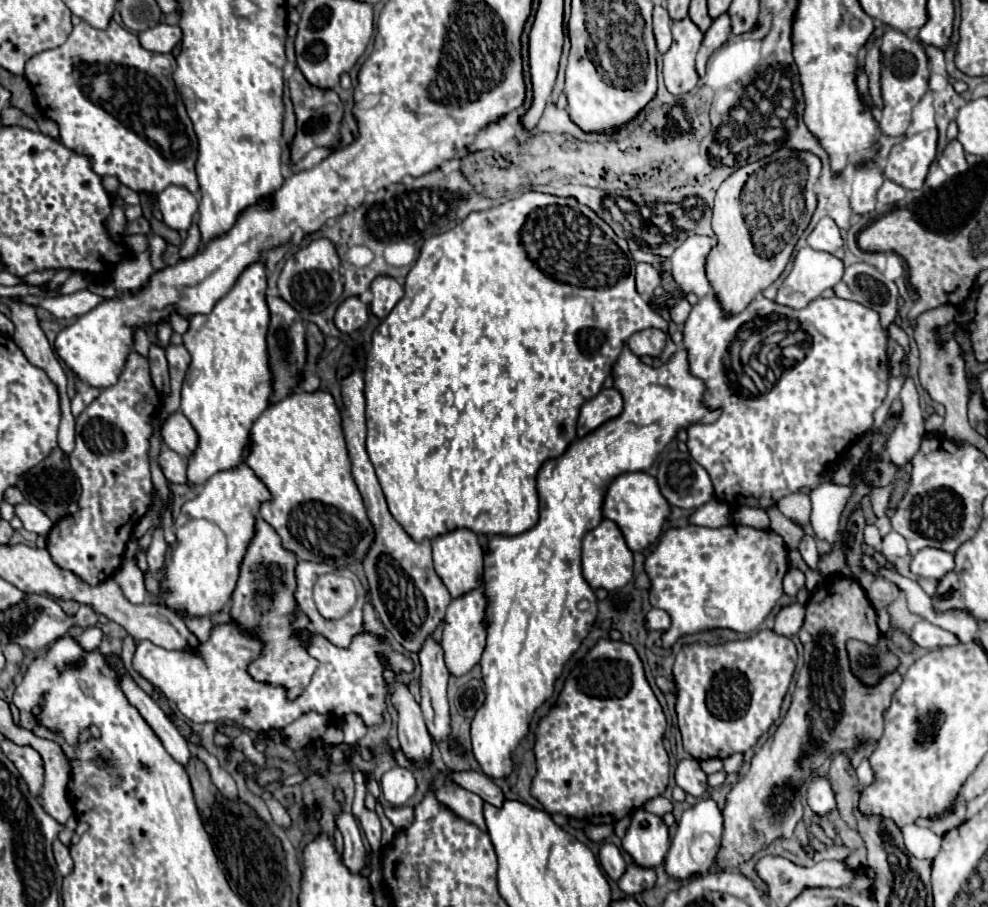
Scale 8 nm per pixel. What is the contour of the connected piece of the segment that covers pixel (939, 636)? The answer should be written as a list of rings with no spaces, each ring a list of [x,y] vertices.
[[[922,620],[922,622],[914,624],[914,628],[910,632],[910,640],[916,646],[926,648],[926,650],[934,650],[934,648],[958,644],[958,638],[952,632],[942,630],[940,626],[936,626],[936,624],[928,622],[928,620]]]

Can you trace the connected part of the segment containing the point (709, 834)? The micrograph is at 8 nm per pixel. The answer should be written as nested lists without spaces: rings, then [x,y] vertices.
[[[704,798],[690,810],[682,814],[682,820],[678,822],[676,836],[672,838],[672,846],[666,854],[664,860],[664,870],[672,880],[688,880],[696,874],[704,874],[712,868],[716,852],[720,850],[720,840],[722,840],[722,816],[720,808],[716,806],[714,800]]]

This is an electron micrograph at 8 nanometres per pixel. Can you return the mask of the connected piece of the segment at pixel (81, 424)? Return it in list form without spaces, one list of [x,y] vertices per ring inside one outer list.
[[[132,352],[128,356],[124,372],[120,374],[120,380],[114,386],[104,388],[100,396],[90,406],[86,406],[86,410],[76,418],[76,448],[68,458],[82,486],[82,510],[76,516],[66,516],[58,524],[54,524],[54,532],[50,530],[48,534],[48,552],[60,570],[70,570],[82,582],[96,586],[108,580],[120,568],[122,552],[130,538],[132,526],[146,514],[146,508],[150,504],[148,494],[152,492],[148,460],[148,438],[152,434],[150,418],[158,412],[158,408],[160,398],[150,382],[148,360]]]

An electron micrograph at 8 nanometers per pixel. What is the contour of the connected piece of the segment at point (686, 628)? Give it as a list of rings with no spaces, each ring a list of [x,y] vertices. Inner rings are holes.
[[[688,524],[684,528],[668,528],[660,536],[658,546],[644,560],[644,570],[650,578],[650,604],[670,614],[672,624],[662,634],[662,642],[664,648],[671,648],[678,638],[702,630],[728,628],[744,634],[756,630],[782,596],[782,578],[788,570],[788,550],[784,538],[774,530],[758,530],[742,524],[726,524],[722,528],[700,528]],[[706,606],[720,610],[722,616],[712,620],[704,614]]]

